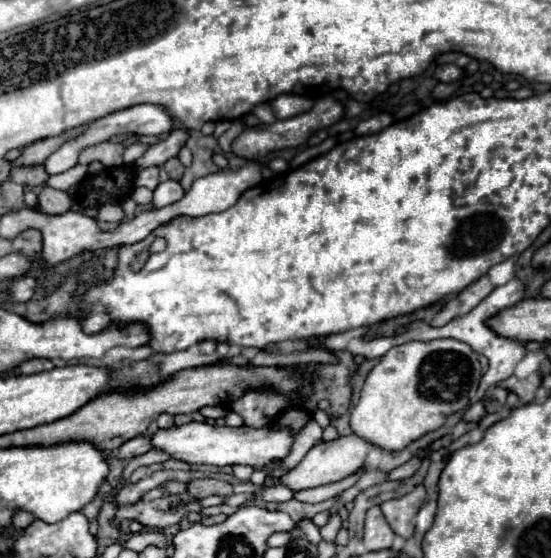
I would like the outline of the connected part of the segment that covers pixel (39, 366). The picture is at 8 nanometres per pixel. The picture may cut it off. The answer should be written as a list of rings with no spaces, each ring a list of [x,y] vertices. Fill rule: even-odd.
[[[33,358],[33,360],[27,360],[23,364],[19,364],[17,372],[19,374],[37,374],[37,372],[45,372],[45,370],[53,370],[53,362],[51,360],[45,360],[45,358]]]

